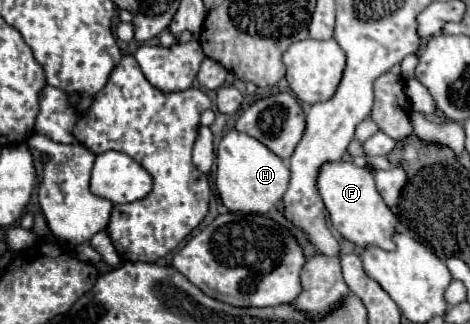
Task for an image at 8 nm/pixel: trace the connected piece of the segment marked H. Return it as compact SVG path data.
M235 129L221 139L217 147L215 187L219 191L223 205L229 211L267 213L281 201L283 193L287 191L287 185L289 185L289 167L263 143Z

